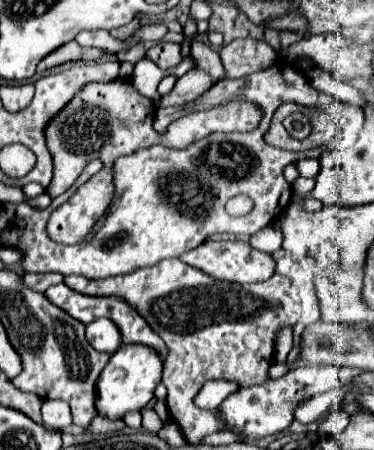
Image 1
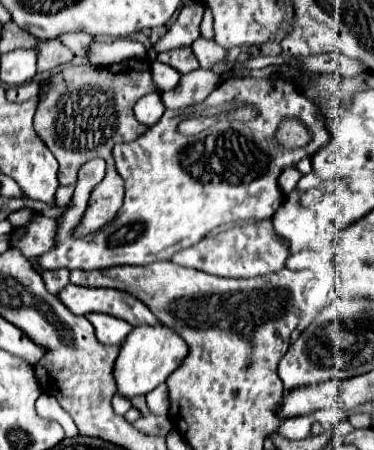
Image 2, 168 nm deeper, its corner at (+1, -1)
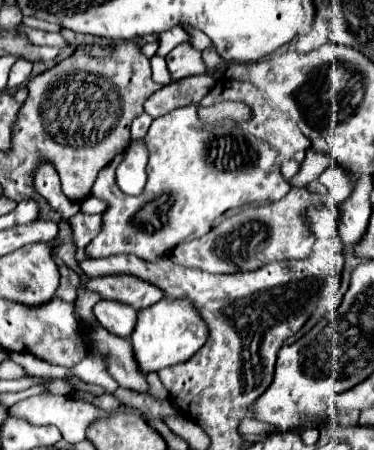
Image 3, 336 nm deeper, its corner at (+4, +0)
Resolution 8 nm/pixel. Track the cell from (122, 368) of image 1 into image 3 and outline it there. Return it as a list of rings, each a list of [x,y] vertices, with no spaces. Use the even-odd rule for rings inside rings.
[[[160,300],[154,306],[148,306],[138,312],[136,328],[130,336],[136,364],[140,366],[142,374],[160,372],[166,366],[180,364],[192,358],[206,342],[208,328],[186,300]]]

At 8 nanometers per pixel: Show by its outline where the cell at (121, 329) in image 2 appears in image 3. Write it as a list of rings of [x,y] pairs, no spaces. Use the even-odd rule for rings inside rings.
[[[100,300],[92,308],[92,314],[96,316],[96,320],[102,328],[106,328],[108,332],[112,332],[120,338],[130,338],[134,326],[136,326],[136,310],[132,310],[130,306],[120,304],[120,302]]]

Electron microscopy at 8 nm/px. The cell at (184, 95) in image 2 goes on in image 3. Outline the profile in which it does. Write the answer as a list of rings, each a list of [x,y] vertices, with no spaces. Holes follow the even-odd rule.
[[[192,76],[192,78],[182,78],[180,82],[172,82],[158,92],[154,92],[146,104],[144,110],[152,116],[158,118],[162,114],[168,114],[176,108],[190,106],[190,104],[200,104],[200,100],[208,94],[208,90],[216,84],[212,76]]]

